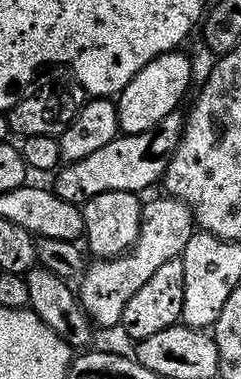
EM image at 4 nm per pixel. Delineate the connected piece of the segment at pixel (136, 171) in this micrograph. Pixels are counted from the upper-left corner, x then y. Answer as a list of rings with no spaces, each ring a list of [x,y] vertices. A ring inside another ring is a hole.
[[[175,111],[165,120],[156,131],[157,139],[153,142],[153,154],[137,154],[136,146],[138,139],[133,136],[122,140],[116,140],[109,146],[94,149],[93,154],[77,170],[74,178],[65,178],[61,182],[60,197],[64,201],[76,203],[78,200],[88,200],[97,194],[109,193],[112,190],[140,191],[140,186],[153,186],[162,181],[167,173],[166,159],[177,150],[184,134],[185,118],[180,111]]]

